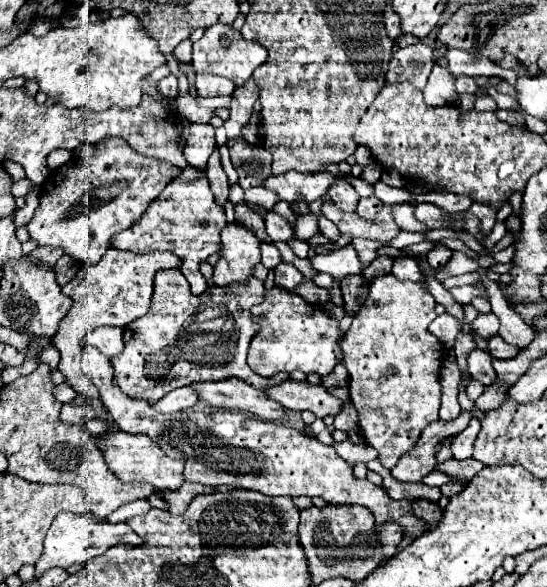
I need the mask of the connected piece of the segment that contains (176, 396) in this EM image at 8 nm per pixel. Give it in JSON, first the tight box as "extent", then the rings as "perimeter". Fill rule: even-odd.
{"extent":[153,386,199,412],"perimeter":[[[185,386],[185,388],[177,388],[173,392],[169,392],[167,396],[163,396],[157,404],[153,404],[159,412],[181,412],[181,410],[187,410],[187,408],[193,408],[195,404],[199,402],[197,398],[197,392],[191,388],[191,386]]]}

